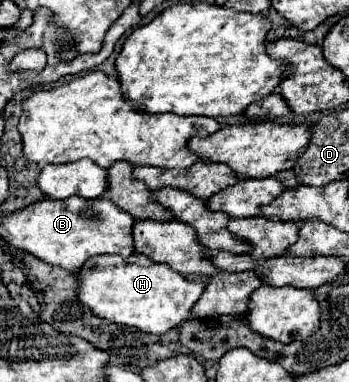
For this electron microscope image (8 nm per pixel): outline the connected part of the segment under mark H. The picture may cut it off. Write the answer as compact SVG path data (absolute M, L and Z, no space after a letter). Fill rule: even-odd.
M132 253L126 259L120 255L90 257L78 273L78 283L80 303L90 307L96 317L154 335L162 335L182 321L194 319L190 313L192 305L204 291L202 281L186 281L168 265L158 265L140 253Z

